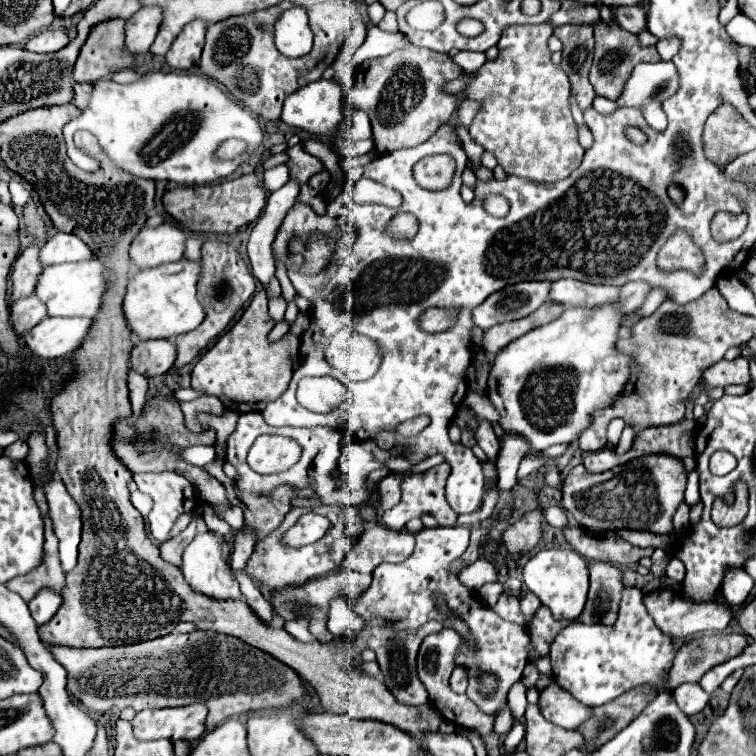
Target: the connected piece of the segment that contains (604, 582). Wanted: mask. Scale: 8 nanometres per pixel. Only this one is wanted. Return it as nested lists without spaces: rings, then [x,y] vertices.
[[[611,563],[589,565],[591,573],[591,587],[587,595],[587,603],[583,613],[579,615],[579,623],[603,623],[611,625],[617,619],[621,591],[623,585],[623,571],[619,567],[611,567]]]

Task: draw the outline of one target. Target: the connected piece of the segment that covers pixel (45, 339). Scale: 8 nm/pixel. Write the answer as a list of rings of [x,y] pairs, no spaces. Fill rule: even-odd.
[[[47,317],[25,335],[29,349],[43,359],[55,359],[81,347],[93,319],[83,317]]]

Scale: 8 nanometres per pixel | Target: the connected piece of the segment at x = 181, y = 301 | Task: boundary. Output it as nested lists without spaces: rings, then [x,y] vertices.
[[[189,259],[165,263],[137,273],[129,281],[127,295],[123,301],[129,327],[141,339],[171,339],[199,327],[205,319],[205,311],[197,301],[199,275],[201,275],[201,265]]]

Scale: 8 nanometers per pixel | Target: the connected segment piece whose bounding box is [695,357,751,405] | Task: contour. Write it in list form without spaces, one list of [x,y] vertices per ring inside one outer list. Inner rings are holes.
[[[737,357],[733,361],[721,359],[713,363],[701,379],[701,393],[695,399],[695,403],[705,405],[707,403],[707,391],[713,387],[727,387],[727,385],[747,385],[751,381],[749,375],[749,361],[745,357]]]

